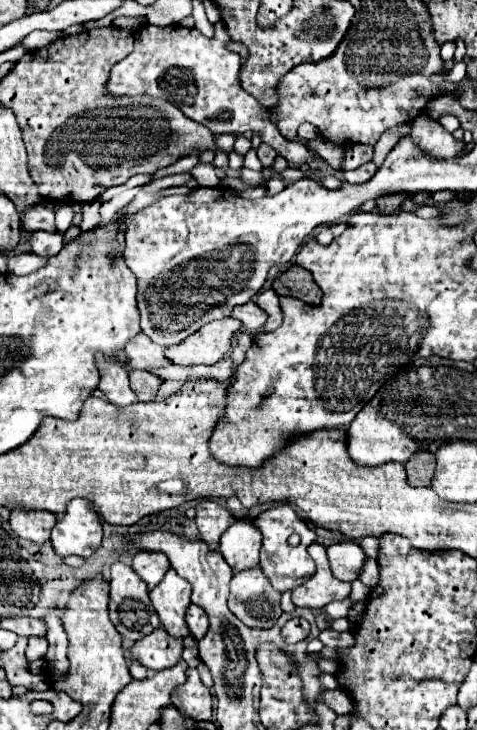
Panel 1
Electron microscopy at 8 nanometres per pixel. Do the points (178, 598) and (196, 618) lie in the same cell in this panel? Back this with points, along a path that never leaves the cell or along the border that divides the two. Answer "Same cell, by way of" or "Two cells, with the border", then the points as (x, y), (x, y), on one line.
Two cells, with the border (190, 634), (189, 627), (187, 626), (185, 620), (185, 614), (187, 608), (192, 603)

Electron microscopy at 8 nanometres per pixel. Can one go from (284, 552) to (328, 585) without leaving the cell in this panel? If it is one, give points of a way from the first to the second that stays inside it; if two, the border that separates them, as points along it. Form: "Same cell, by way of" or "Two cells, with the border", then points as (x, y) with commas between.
Two cells, with the border (291, 591), (293, 588), (300, 586), (300, 583), (306, 582), (315, 573), (315, 561), (311, 558), (308, 547), (316, 541)

